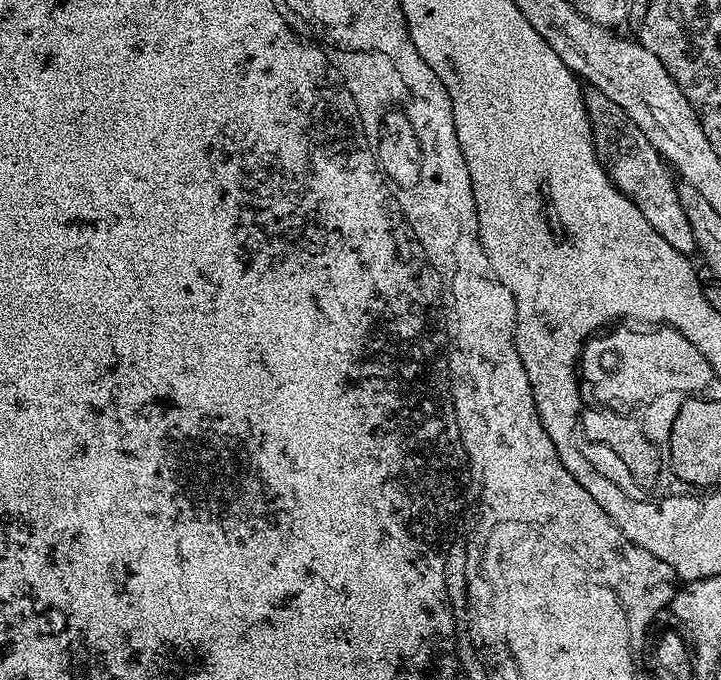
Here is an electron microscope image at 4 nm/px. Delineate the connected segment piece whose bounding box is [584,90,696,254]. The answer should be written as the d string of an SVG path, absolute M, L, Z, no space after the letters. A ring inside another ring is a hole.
M589 91L585 95L584 105L592 124L592 145L596 157L612 179L613 186L623 196L630 198L638 210L642 210L642 218L646 218L646 222L650 222L650 226L654 226L654 230L658 230L658 234L662 234L662 238L666 238L674 250L685 254L695 253L694 230L690 230L690 221L682 211L682 202L678 202L677 181L659 150L653 146L650 138L646 138L646 134L642 134L642 130L638 130L630 114L626 114L618 102L606 98L606 94Z

